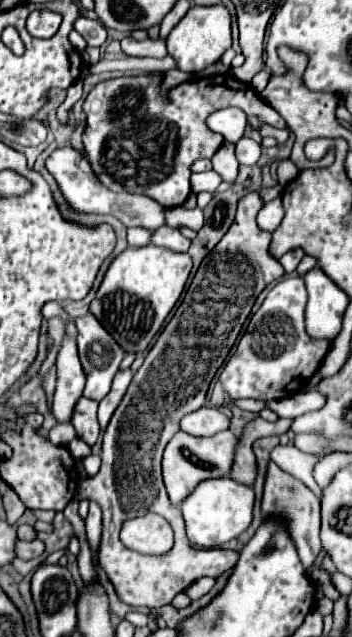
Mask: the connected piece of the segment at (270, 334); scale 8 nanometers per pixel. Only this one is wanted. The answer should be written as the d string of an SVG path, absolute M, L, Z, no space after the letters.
M289 276L271 288L259 310L251 316L235 354L219 374L219 382L231 398L281 400L309 384L329 348L329 340L315 340L307 334L303 278Z

